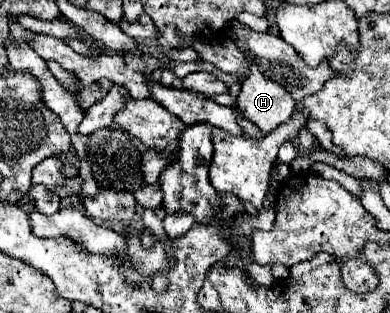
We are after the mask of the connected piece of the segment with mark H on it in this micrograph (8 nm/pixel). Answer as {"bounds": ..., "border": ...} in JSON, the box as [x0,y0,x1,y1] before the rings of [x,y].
{"bounds":[237,64,295,134],"border":[[[251,64],[249,74],[241,84],[237,106],[247,120],[269,134],[279,124],[287,122],[293,114],[295,100],[277,82],[267,80],[255,64]]]}

